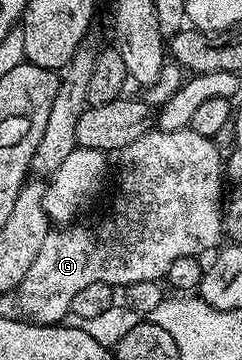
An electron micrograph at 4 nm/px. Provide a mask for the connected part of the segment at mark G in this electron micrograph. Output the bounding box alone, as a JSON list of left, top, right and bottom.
[17,126,225,325]

